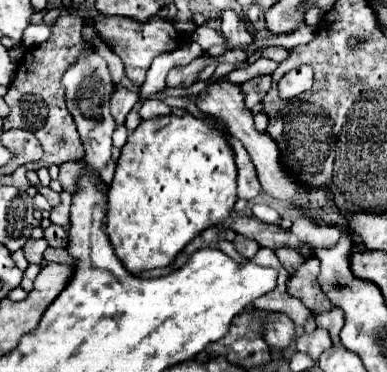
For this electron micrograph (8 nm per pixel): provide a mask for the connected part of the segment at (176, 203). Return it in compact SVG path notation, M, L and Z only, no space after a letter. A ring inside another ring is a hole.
M164 116L140 122L128 136L122 156L116 164L116 176L108 192L106 234L116 256L132 274L164 268L206 228L226 220L234 208L236 196L236 166L234 154L224 138L224 128L212 118Z

